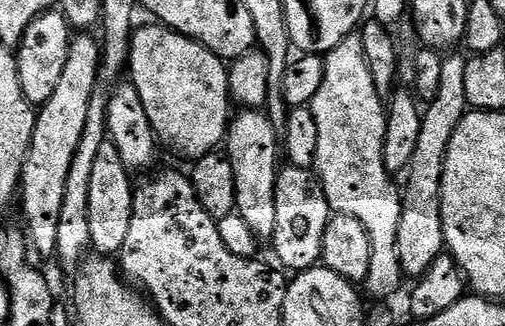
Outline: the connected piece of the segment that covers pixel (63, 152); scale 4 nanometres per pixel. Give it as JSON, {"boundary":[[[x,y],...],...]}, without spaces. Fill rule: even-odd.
{"boundary":[[[79,34],[72,39],[61,82],[53,90],[53,98],[38,109],[33,130],[33,142],[23,167],[21,204],[23,216],[27,219],[27,232],[34,251],[54,253],[58,246],[58,226],[61,210],[65,203],[66,182],[69,181],[70,167],[74,155],[81,145],[89,104],[97,86],[100,67],[101,44],[91,34]]]}

